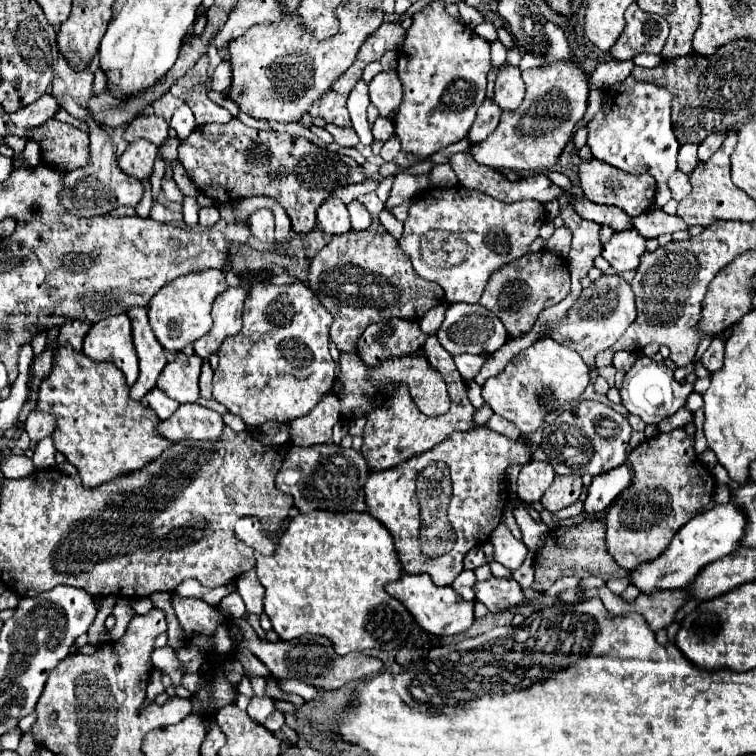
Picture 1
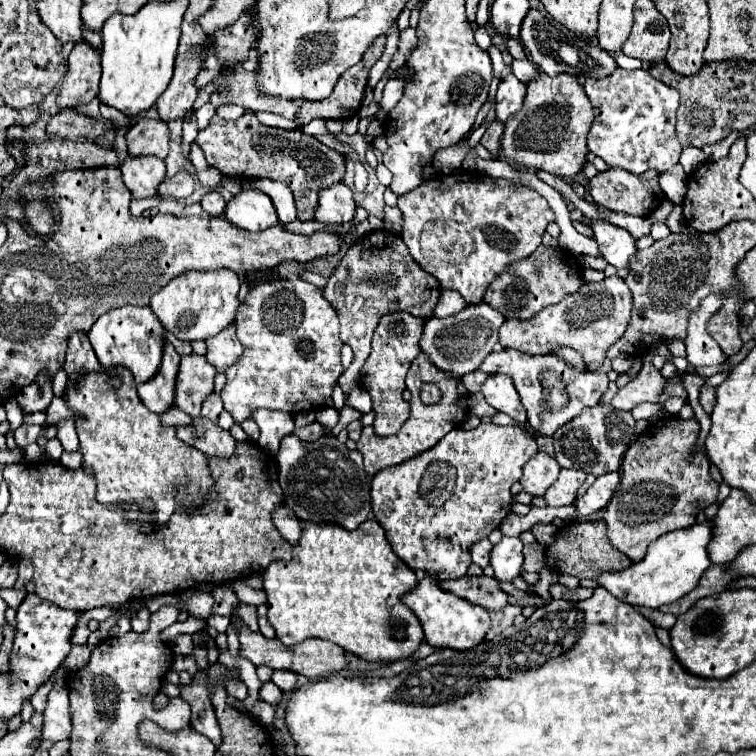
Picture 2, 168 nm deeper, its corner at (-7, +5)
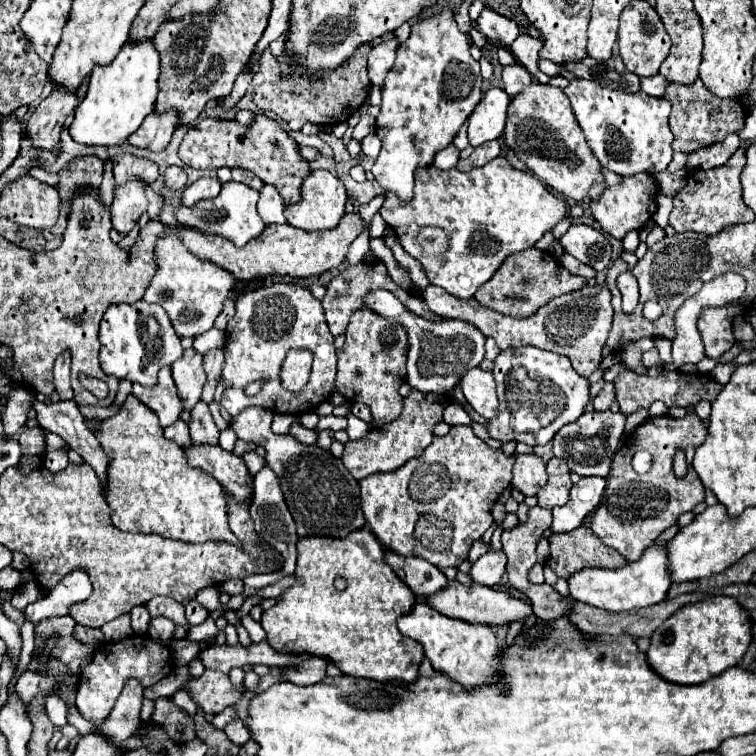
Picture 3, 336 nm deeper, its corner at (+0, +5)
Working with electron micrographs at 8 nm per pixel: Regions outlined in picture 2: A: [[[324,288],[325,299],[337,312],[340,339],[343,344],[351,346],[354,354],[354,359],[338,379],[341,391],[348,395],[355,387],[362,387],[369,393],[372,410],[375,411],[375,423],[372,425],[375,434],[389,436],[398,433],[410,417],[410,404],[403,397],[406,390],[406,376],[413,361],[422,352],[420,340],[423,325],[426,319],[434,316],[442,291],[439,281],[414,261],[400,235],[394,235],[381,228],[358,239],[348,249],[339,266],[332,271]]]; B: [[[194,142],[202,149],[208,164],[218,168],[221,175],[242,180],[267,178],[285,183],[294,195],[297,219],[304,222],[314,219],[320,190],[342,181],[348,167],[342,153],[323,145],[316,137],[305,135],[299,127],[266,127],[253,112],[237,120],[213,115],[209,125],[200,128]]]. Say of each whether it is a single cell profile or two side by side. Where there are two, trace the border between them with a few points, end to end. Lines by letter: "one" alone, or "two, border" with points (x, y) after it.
A: two, border (425, 319), (404, 310), (385, 314), (371, 335), (369, 353), (360, 367), (358, 385)
B: one

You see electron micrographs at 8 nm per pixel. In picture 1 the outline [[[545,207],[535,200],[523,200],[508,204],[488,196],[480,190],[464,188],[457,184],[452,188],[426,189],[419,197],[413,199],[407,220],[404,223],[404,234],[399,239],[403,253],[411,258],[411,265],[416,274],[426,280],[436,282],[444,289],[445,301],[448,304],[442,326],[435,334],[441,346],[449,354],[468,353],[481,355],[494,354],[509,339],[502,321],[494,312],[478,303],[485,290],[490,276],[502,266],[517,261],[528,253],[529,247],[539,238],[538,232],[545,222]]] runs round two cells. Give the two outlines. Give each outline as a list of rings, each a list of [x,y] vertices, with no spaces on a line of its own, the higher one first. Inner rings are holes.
[[[460,183],[452,188],[429,187],[413,199],[407,220],[403,222],[404,234],[399,245],[411,258],[411,265],[418,276],[436,282],[444,289],[447,304],[478,303],[490,276],[502,266],[525,256],[532,242],[539,238],[538,232],[545,222],[544,212],[544,205],[535,200],[508,204],[480,190],[464,188]]]
[[[464,302],[447,305],[444,321],[435,335],[441,346],[451,355],[461,353],[479,356],[482,353],[494,354],[509,339],[504,324],[494,312],[480,303]]]

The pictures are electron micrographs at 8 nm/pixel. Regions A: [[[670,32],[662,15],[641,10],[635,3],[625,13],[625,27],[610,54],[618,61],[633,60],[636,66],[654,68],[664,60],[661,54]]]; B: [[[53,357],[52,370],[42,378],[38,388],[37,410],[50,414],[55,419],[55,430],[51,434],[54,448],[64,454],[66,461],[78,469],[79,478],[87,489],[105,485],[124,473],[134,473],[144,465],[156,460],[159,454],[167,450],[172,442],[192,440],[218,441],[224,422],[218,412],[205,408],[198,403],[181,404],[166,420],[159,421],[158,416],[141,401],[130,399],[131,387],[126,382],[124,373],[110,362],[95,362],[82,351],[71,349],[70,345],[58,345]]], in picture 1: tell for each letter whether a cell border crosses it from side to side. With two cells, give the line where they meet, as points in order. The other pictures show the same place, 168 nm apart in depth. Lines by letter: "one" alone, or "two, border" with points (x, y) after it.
A: two, border (660, 53), (655, 54), (644, 51), (636, 54), (631, 59)
B: two, border (158, 420), (155, 429), (171, 442)

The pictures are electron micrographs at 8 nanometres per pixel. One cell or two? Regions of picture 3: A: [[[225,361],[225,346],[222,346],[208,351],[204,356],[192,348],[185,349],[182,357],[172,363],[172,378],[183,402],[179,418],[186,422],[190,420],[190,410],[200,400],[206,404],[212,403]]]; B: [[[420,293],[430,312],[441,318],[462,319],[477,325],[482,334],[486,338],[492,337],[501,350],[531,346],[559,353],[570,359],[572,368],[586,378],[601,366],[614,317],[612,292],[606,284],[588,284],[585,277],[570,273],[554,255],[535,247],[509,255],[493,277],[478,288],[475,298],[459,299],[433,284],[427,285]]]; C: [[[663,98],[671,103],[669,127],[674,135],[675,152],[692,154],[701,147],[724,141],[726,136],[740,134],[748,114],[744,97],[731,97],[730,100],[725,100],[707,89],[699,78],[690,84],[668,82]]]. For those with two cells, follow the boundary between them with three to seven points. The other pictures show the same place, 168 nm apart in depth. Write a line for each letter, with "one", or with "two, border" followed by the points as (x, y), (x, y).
A: two, border (203, 356), (202, 365), (206, 380), (201, 390), (201, 399)
B: two, border (587, 284), (573, 291), (559, 294), (524, 317), (513, 317), (503, 314), (474, 298)
C: one

